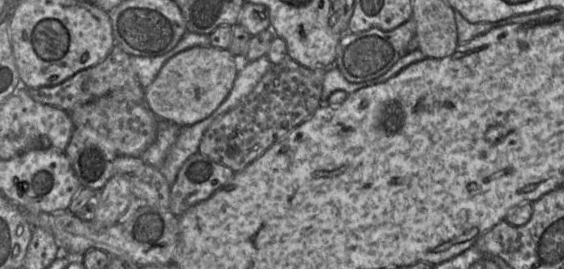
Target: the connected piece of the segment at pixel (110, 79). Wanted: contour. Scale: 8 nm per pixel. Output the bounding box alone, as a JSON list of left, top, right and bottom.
[27,45,145,112]

